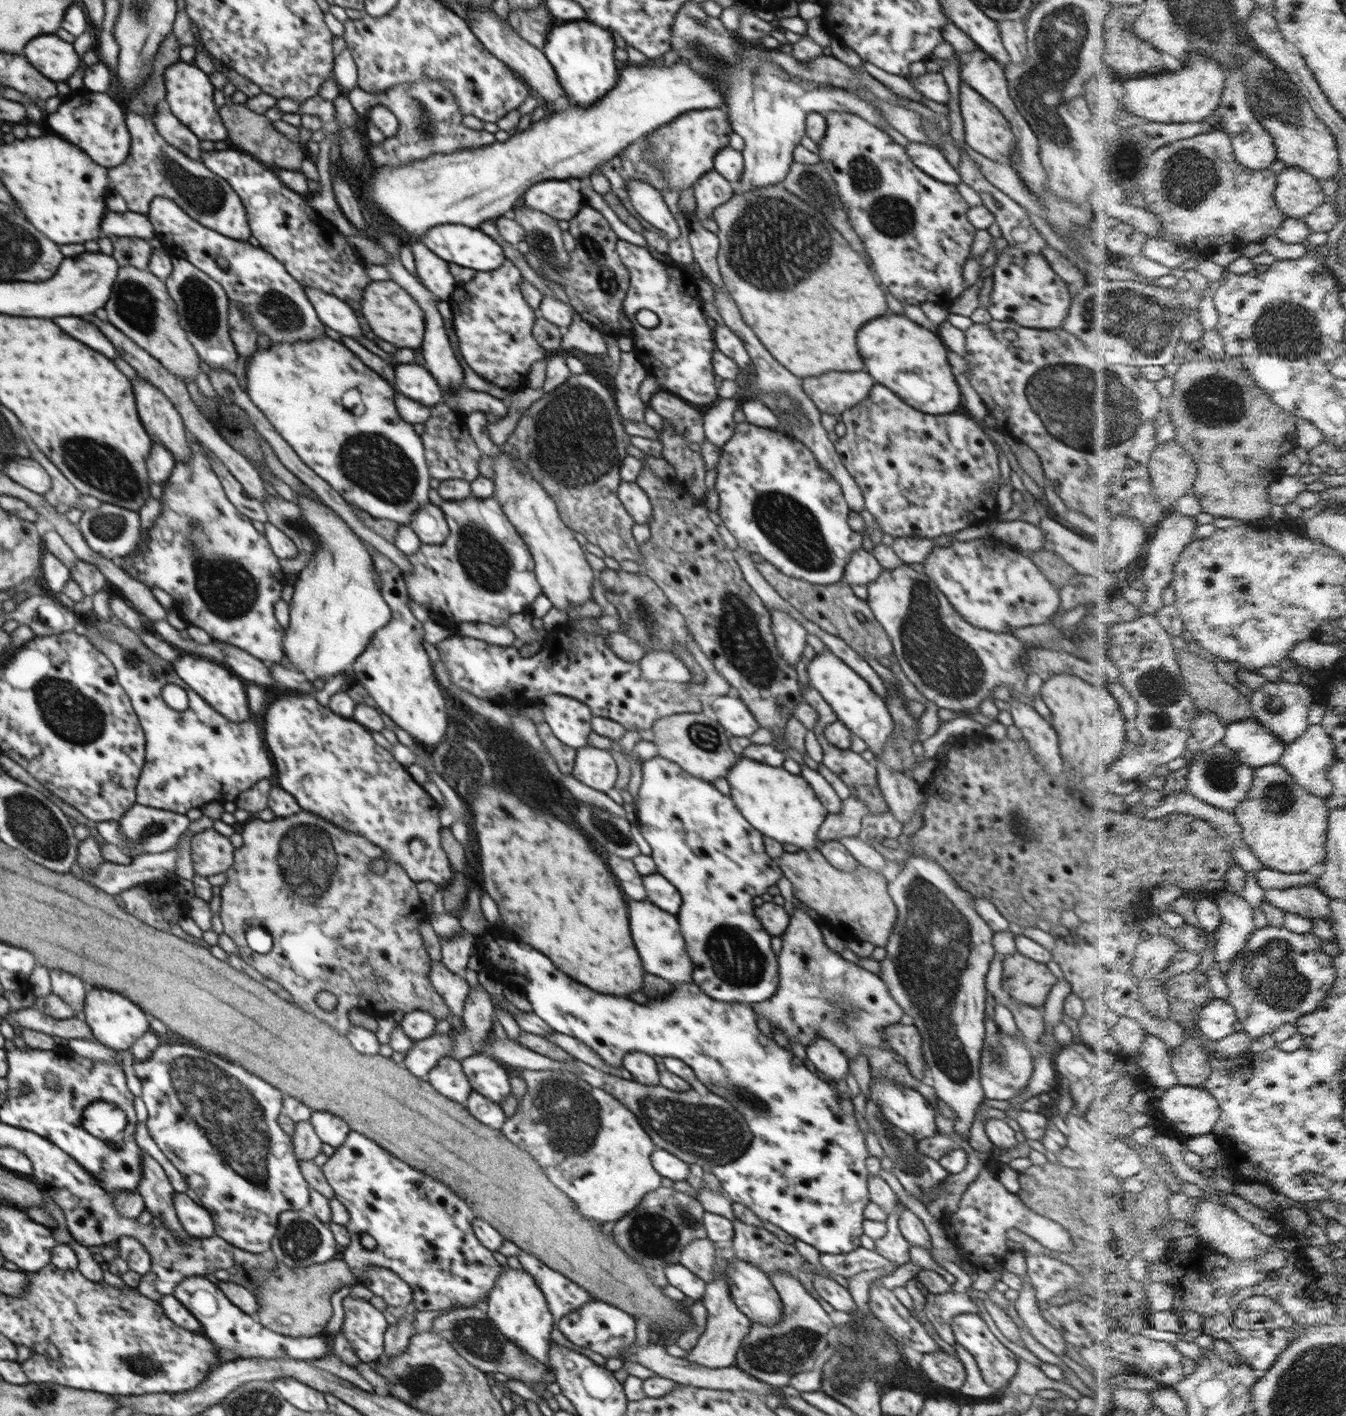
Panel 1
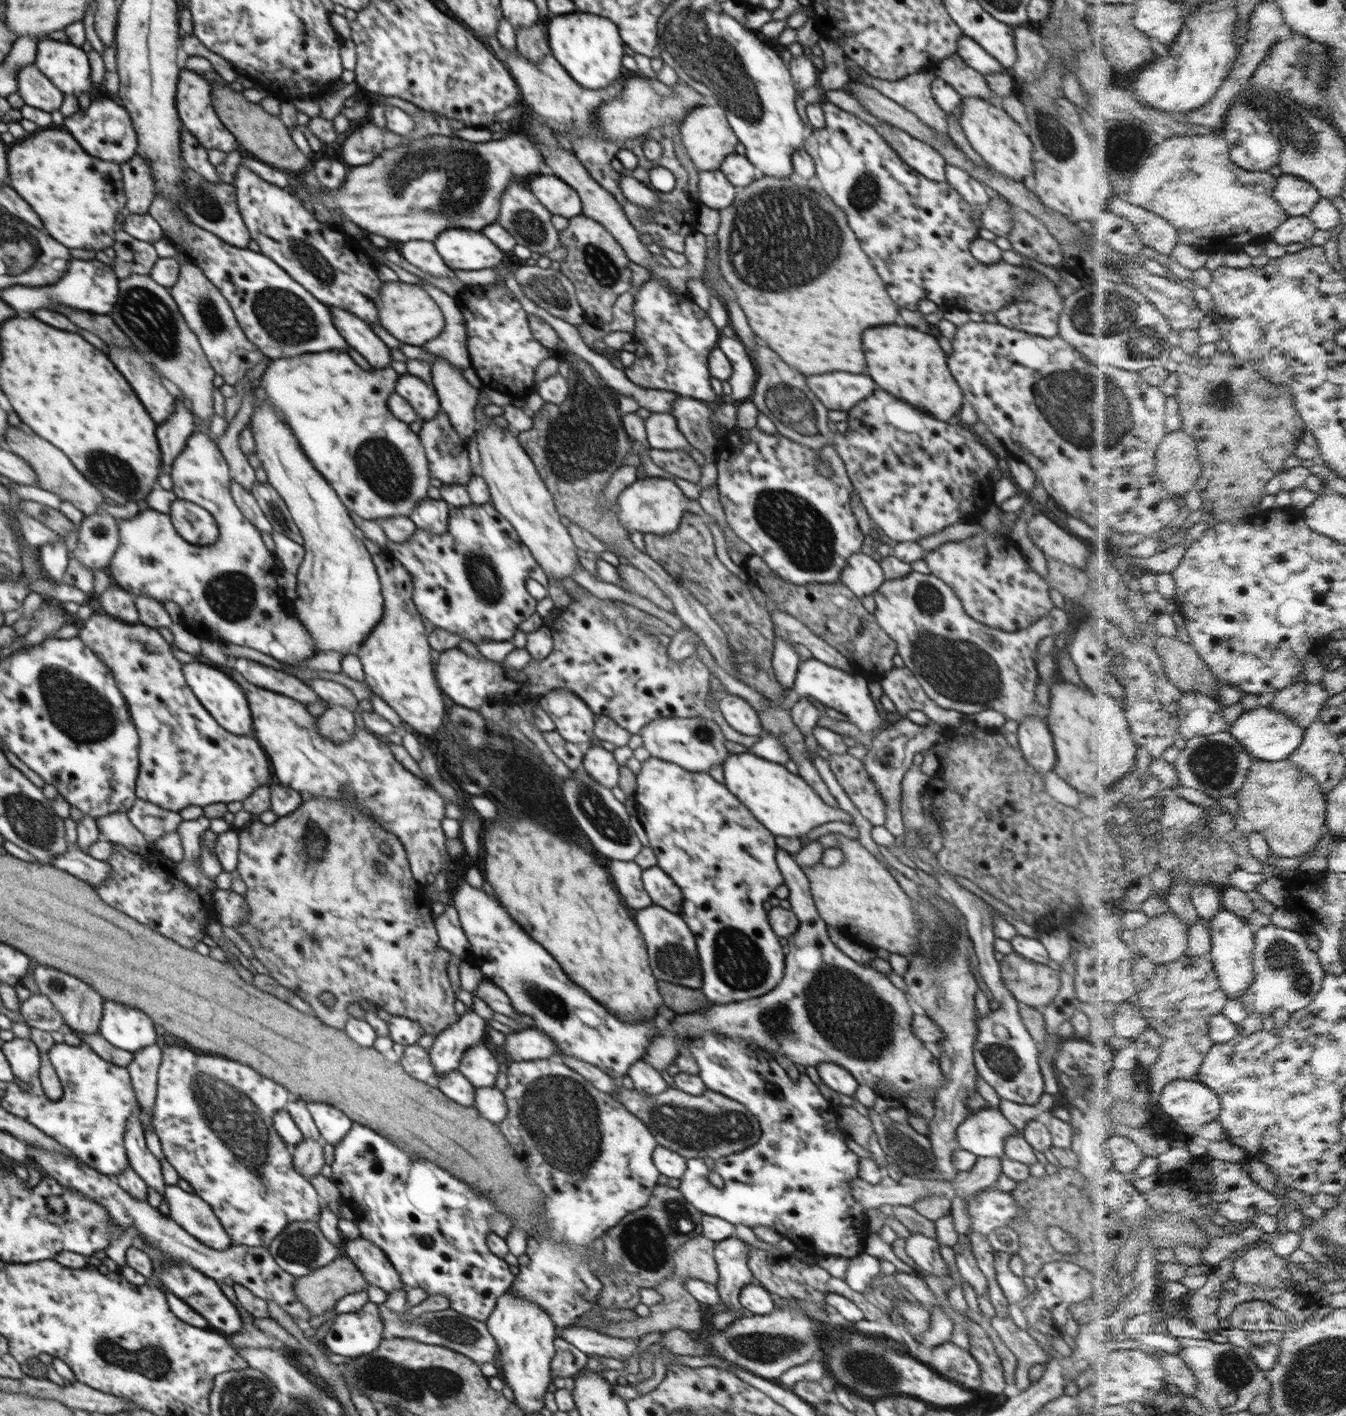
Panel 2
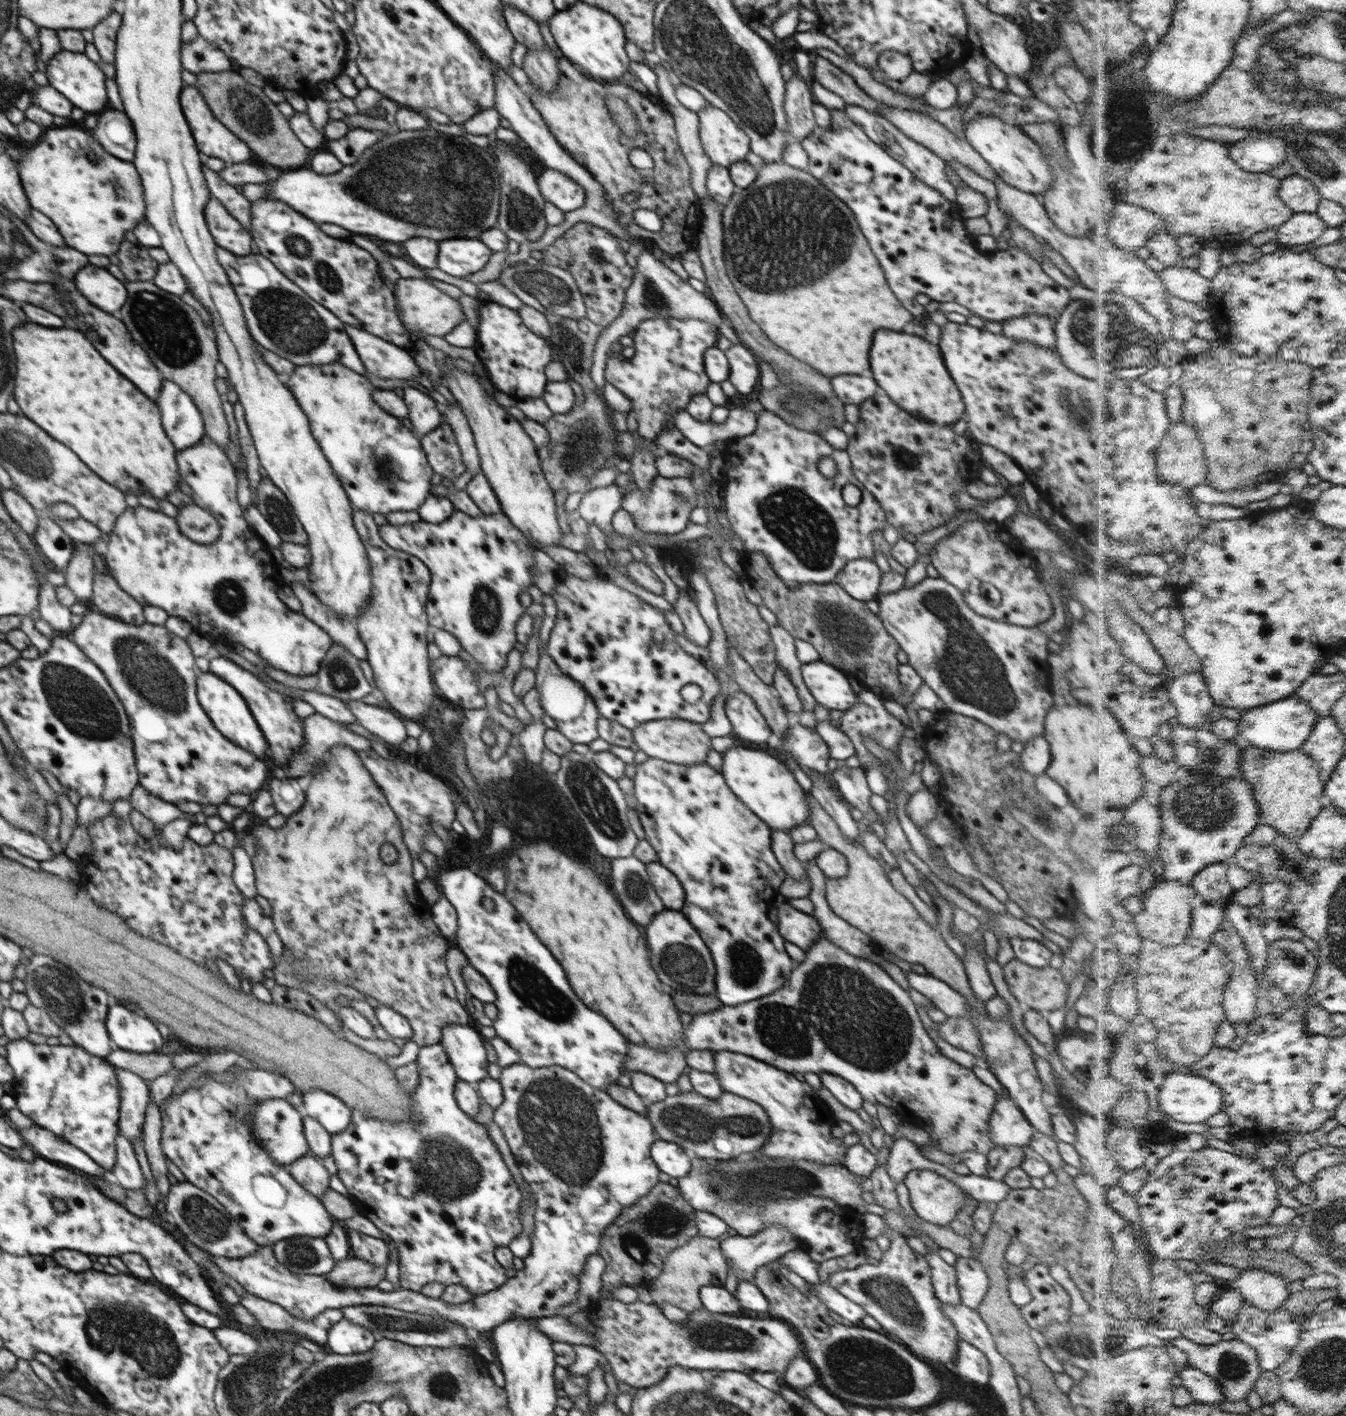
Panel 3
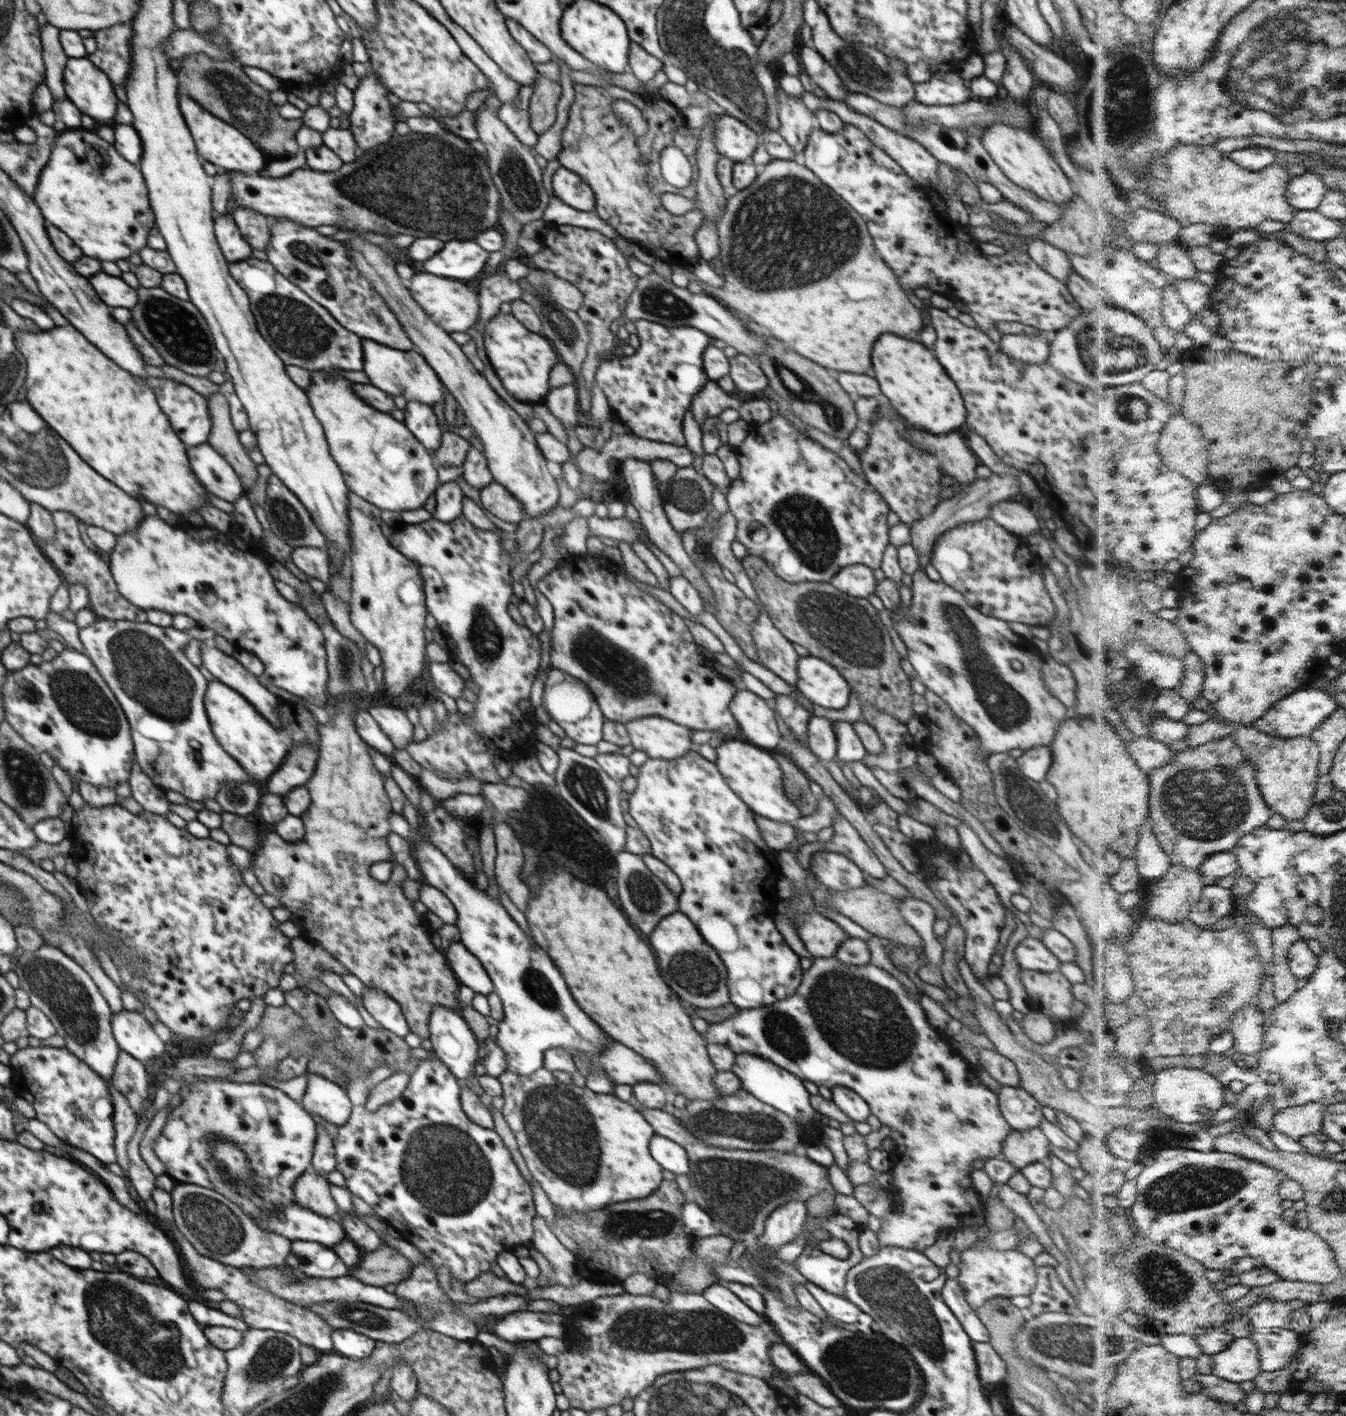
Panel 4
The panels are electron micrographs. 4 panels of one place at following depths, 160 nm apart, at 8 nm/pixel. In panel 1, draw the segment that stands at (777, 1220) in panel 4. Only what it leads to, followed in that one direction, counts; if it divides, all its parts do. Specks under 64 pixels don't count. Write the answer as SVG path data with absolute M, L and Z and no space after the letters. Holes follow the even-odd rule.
M730 1263L726 1264L726 1266L722 1266L722 1272L720 1272L720 1275L717 1279L707 1283L704 1296L700 1300L708 1311L706 1329L704 1333L700 1335L697 1344L689 1351L690 1355L684 1358L690 1362L713 1369L735 1366L738 1347L741 1345L741 1342L743 1341L743 1338L746 1336L746 1334L749 1333L749 1328L753 1326L751 1320L737 1307L737 1304L734 1304L734 1301L732 1300L728 1274L726 1274L728 1267L730 1267Z

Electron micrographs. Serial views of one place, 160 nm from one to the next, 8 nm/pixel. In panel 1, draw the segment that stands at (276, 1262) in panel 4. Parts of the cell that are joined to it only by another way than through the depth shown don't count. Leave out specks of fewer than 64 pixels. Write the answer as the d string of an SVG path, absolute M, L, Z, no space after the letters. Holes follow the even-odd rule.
M173 1191L174 1208L183 1229L197 1239L215 1235L215 1224L210 1213L197 1205L186 1193Z

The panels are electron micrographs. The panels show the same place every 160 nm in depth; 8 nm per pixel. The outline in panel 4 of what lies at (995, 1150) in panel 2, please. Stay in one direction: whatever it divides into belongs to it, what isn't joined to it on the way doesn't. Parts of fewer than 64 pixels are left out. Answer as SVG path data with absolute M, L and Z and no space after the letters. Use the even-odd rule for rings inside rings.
M1003 1086L998 1092L999 1107L1011 1132L1024 1132L1040 1127L1044 1115L1040 1104L1022 1086Z

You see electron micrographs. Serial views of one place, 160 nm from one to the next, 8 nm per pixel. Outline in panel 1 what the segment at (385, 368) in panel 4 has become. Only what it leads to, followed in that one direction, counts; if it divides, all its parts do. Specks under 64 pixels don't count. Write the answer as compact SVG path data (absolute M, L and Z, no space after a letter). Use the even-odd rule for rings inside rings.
M304 286L307 300L314 306L318 318L332 330L341 335L356 339L362 336L355 311L346 303L328 292Z

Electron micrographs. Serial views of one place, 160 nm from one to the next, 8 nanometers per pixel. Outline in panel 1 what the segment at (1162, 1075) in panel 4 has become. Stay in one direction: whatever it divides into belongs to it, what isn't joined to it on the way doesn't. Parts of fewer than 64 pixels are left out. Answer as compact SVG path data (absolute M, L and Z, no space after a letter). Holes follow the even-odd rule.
M1181 1085L1165 1090L1160 1108L1167 1121L1188 1136L1211 1134L1220 1123L1223 1113L1221 1101L1208 1089Z

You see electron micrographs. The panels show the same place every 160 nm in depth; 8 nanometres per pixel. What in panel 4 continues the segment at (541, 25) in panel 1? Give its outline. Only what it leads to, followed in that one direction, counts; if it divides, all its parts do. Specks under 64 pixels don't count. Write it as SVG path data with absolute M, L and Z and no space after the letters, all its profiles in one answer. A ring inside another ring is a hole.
M538 73L534 80L533 95L530 100L529 113L531 116L531 127L536 134L540 135L557 119L557 104L563 94L560 82L546 79Z

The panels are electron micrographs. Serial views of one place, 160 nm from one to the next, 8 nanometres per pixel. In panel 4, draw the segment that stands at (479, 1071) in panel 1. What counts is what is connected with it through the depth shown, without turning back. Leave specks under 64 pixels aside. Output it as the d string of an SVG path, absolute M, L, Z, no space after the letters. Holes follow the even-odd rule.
M434 1008L429 1020L430 1037L427 1041L429 1047L435 1052L436 1056L442 1060L442 1063L448 1067L457 1079L465 1080L469 1076L476 1075L474 1066L480 1059L478 1052L478 1040L470 1030L468 1024L460 1013L450 1010L450 1008Z

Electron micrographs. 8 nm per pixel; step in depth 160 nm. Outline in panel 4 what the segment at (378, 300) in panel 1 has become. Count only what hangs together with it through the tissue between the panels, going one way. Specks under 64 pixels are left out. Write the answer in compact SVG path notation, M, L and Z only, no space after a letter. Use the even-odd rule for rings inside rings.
M416 274L410 279L408 290L412 298L424 308L424 312L442 327L446 332L468 332L468 328L475 324L479 317L480 302L478 302L478 293L470 285L462 282L454 282L454 279L440 278L432 274Z

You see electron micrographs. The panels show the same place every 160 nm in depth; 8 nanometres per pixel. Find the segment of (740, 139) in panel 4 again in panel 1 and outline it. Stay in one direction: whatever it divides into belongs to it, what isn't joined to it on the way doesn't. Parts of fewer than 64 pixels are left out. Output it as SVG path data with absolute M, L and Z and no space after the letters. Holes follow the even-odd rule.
M724 108L695 110L681 114L641 140L645 148L642 158L652 166L656 164L673 189L682 191L692 187L702 175L714 169L714 158L718 151L729 145L729 136L733 128L728 124L726 115Z

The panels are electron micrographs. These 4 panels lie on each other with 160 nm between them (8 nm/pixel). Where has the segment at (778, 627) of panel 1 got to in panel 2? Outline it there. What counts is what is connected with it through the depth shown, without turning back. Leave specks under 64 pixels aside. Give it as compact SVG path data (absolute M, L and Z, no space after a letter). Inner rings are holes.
M775 636L773 669L777 681L782 686L793 688L800 663L800 657L796 653L796 644L778 639L778 636Z

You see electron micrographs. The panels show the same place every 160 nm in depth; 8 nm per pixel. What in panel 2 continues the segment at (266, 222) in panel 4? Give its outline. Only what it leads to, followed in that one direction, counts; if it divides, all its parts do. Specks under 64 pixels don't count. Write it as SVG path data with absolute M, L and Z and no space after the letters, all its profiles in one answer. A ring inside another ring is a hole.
M181 128L182 164L193 169L200 177L210 182L221 182L216 168L209 162L206 149L197 141L197 138L185 128Z

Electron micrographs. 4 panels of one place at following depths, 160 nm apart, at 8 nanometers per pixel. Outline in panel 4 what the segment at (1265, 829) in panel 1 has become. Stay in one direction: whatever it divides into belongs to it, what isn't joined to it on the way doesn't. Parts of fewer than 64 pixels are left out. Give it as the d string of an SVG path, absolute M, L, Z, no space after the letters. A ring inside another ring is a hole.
M1242 725L1237 730L1235 740L1245 748L1247 756L1255 764L1262 794L1273 808L1273 814L1280 814L1288 821L1308 819L1320 787L1320 743L1314 737L1275 737L1248 725Z

